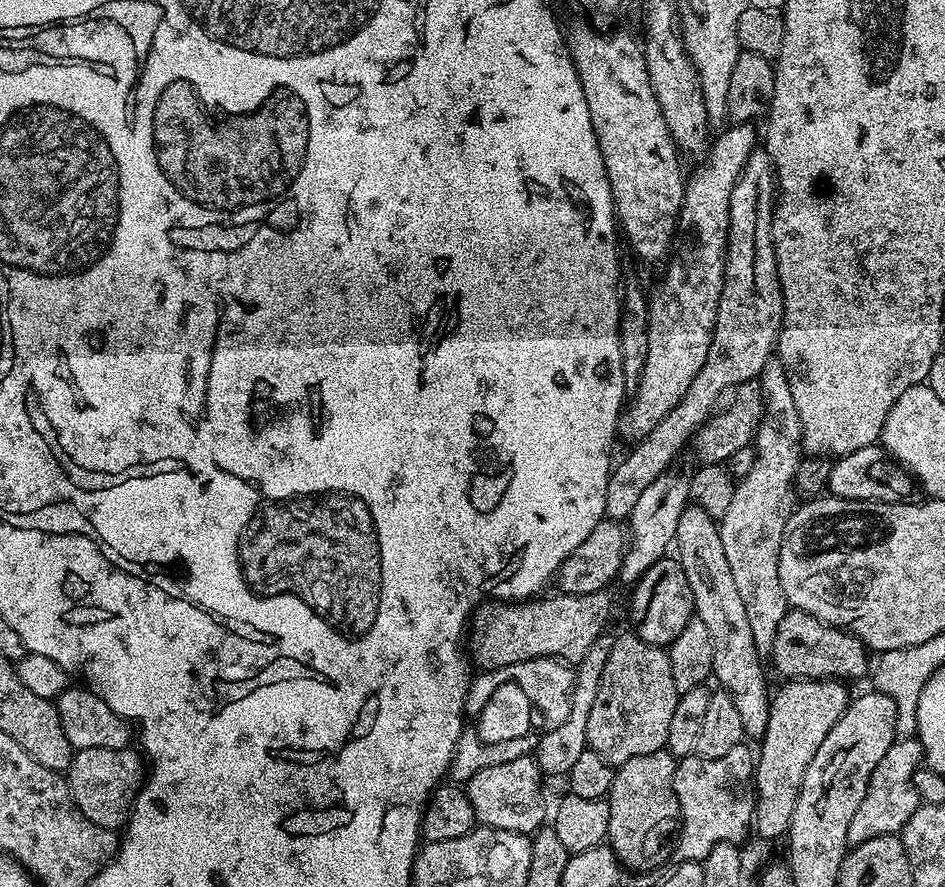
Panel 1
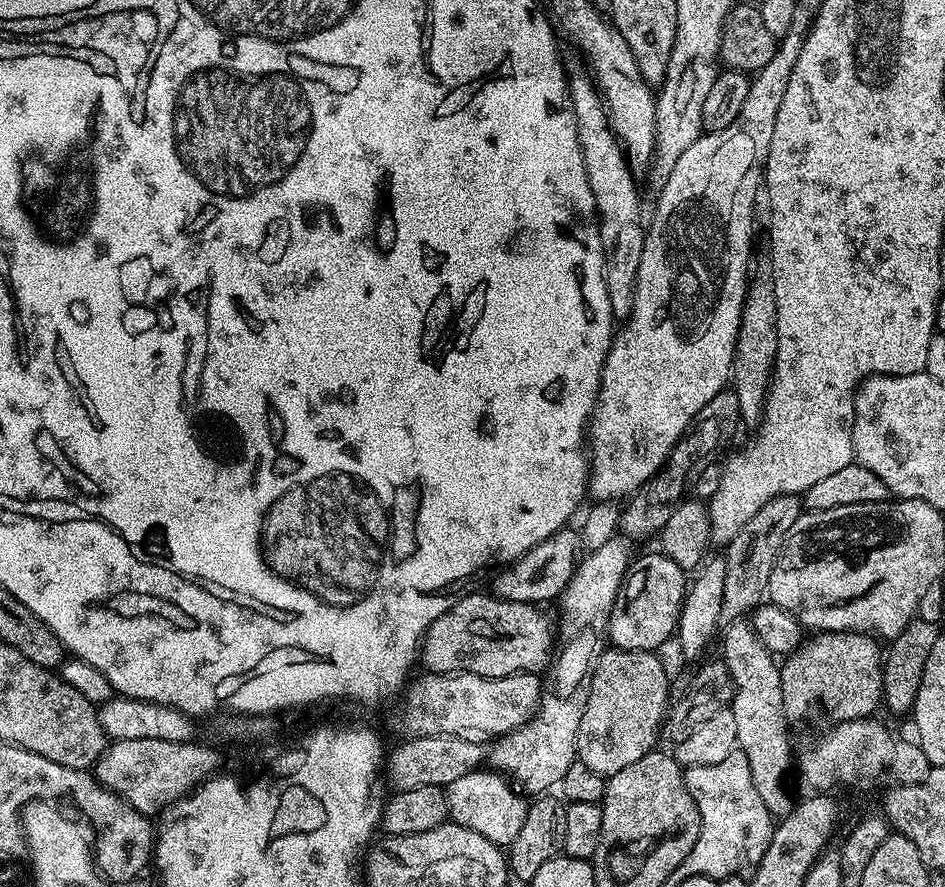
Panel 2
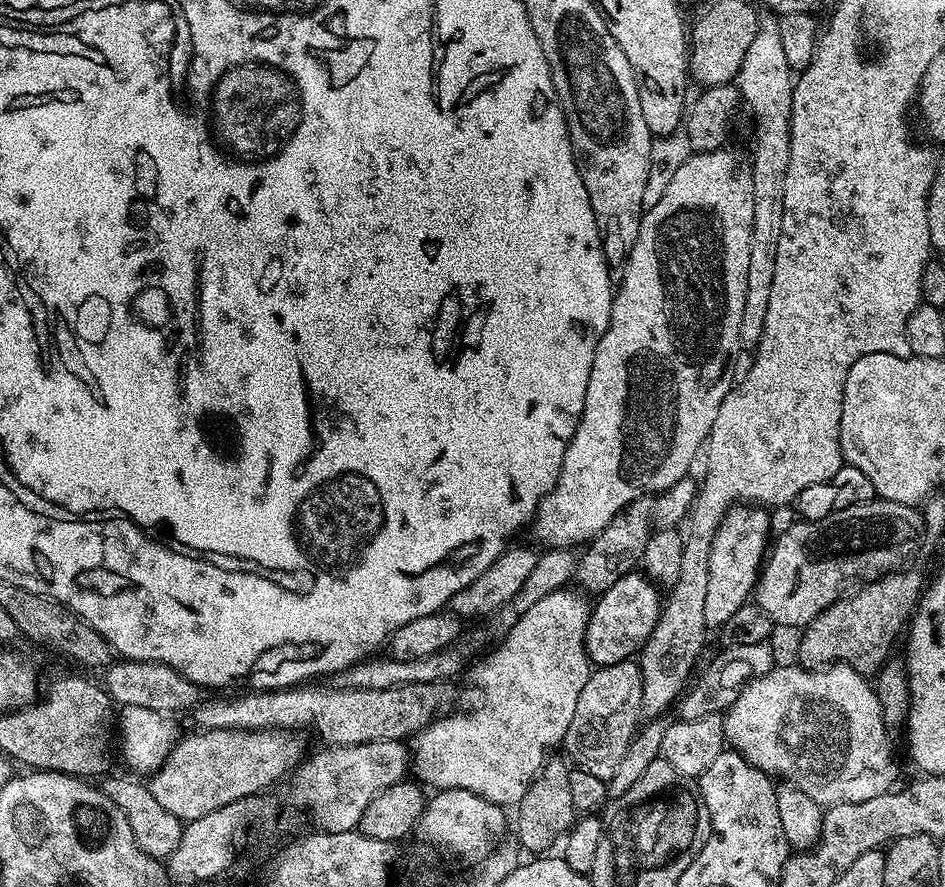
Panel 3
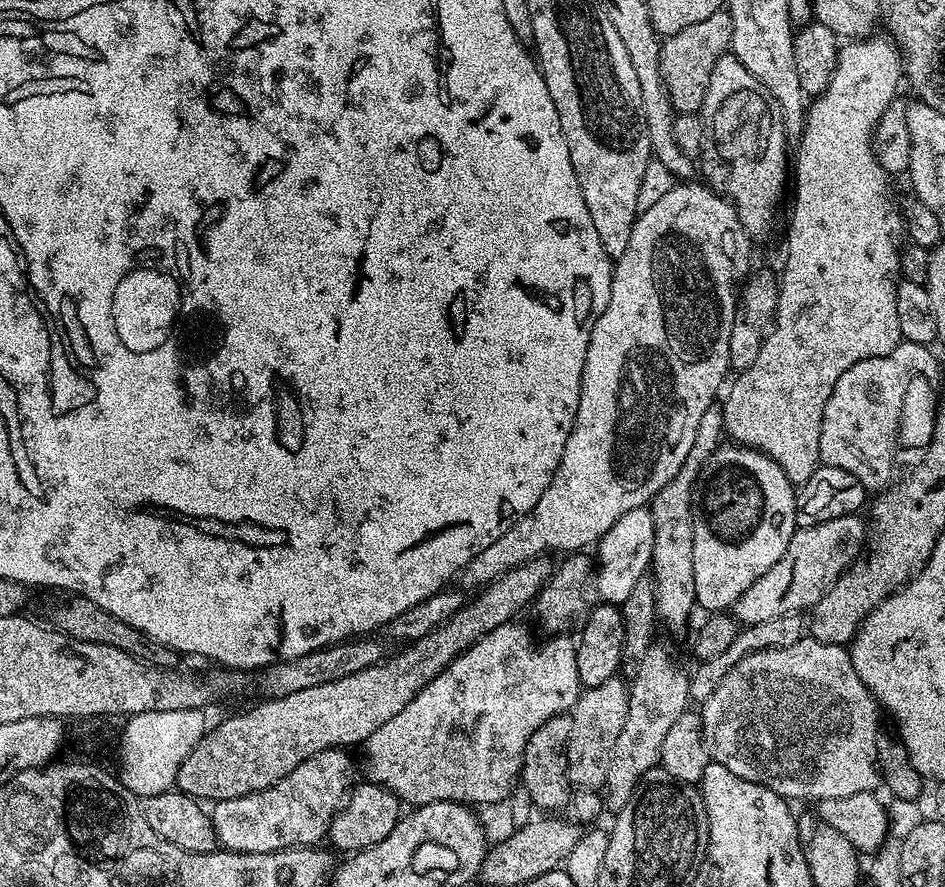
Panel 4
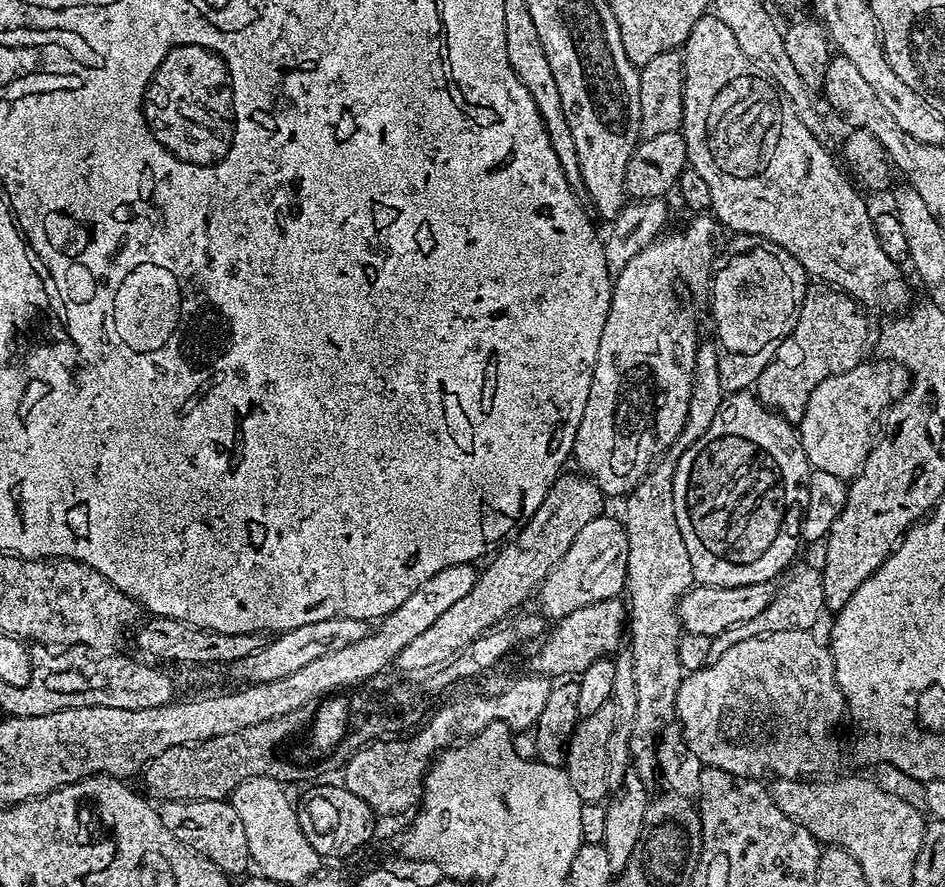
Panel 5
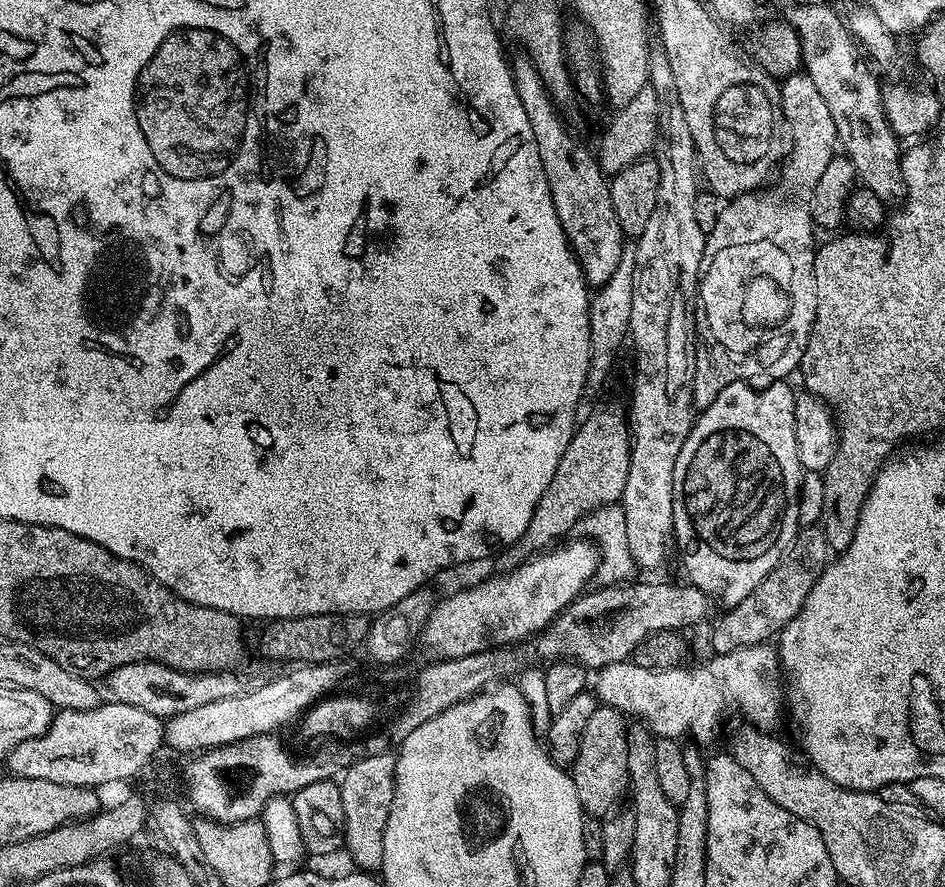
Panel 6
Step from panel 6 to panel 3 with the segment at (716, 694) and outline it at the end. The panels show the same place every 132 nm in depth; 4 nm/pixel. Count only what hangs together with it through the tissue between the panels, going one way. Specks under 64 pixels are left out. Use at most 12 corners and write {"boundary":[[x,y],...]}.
{"boundary":[[772,667],[727,747],[822,806],[893,791],[869,677]]}

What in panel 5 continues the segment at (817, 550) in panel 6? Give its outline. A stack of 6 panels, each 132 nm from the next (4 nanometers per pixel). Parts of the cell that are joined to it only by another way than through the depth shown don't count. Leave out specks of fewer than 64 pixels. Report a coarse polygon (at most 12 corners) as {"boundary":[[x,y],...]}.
{"boundary":[[793,567],[760,614],[712,637],[706,665],[774,630],[812,632],[825,615],[824,574]]}

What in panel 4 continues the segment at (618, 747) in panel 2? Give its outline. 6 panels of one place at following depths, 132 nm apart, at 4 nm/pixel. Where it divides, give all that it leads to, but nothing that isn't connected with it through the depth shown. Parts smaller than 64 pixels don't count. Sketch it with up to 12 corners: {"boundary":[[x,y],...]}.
{"boundary":[[619,675],[584,688],[570,713],[568,778],[604,788],[626,726]]}

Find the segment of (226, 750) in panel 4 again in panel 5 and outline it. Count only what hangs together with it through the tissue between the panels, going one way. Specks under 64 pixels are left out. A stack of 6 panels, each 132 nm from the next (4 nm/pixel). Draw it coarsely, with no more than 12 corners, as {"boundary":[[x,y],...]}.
{"boundary":[[556,477],[474,587],[398,654],[447,664],[507,621],[605,511],[596,481]]}

